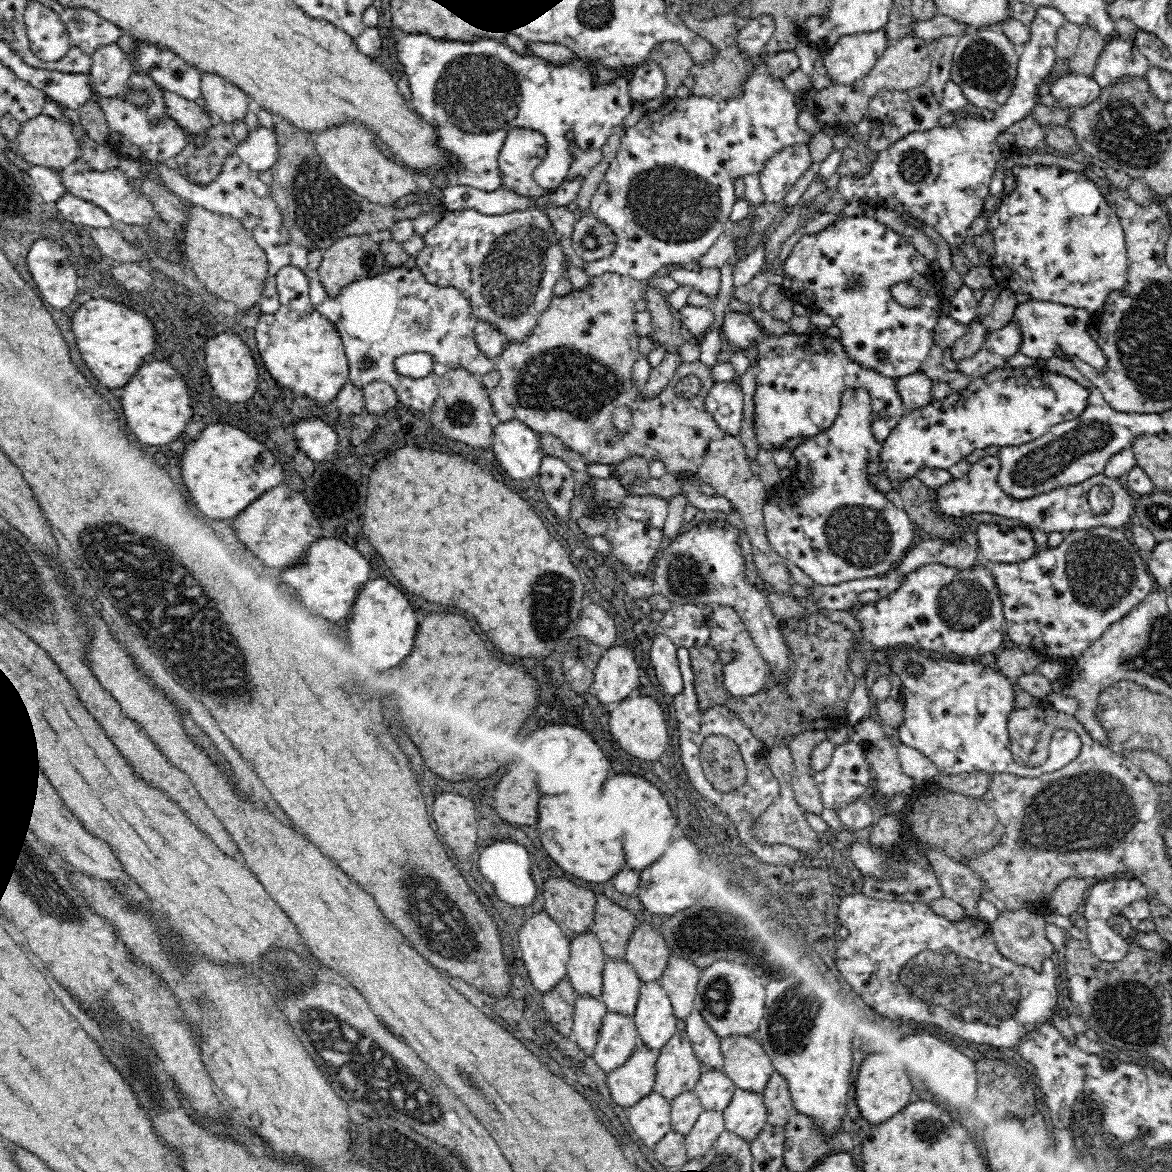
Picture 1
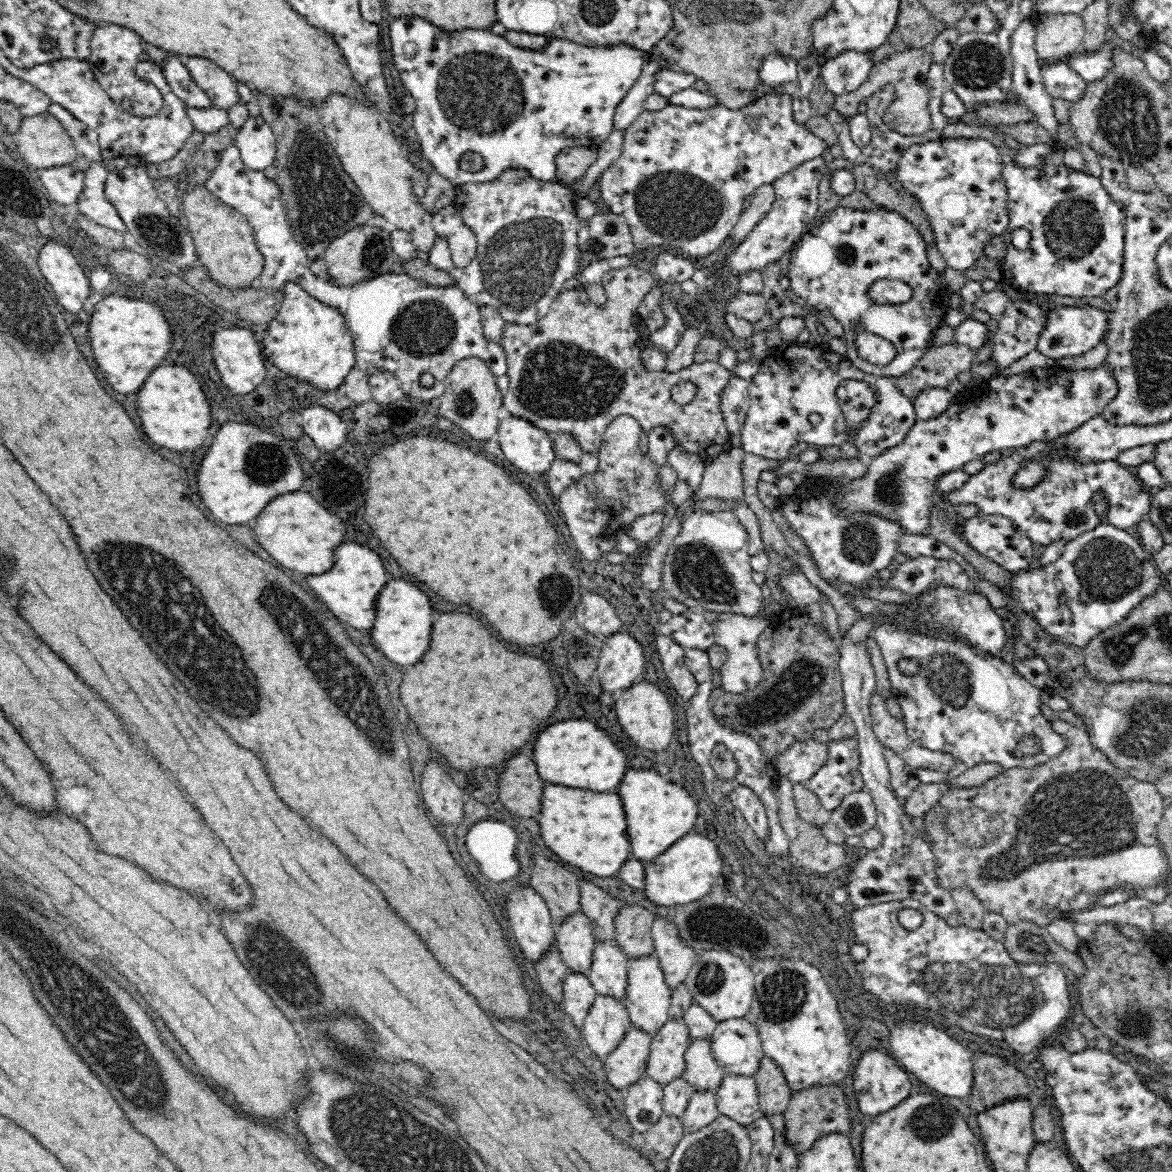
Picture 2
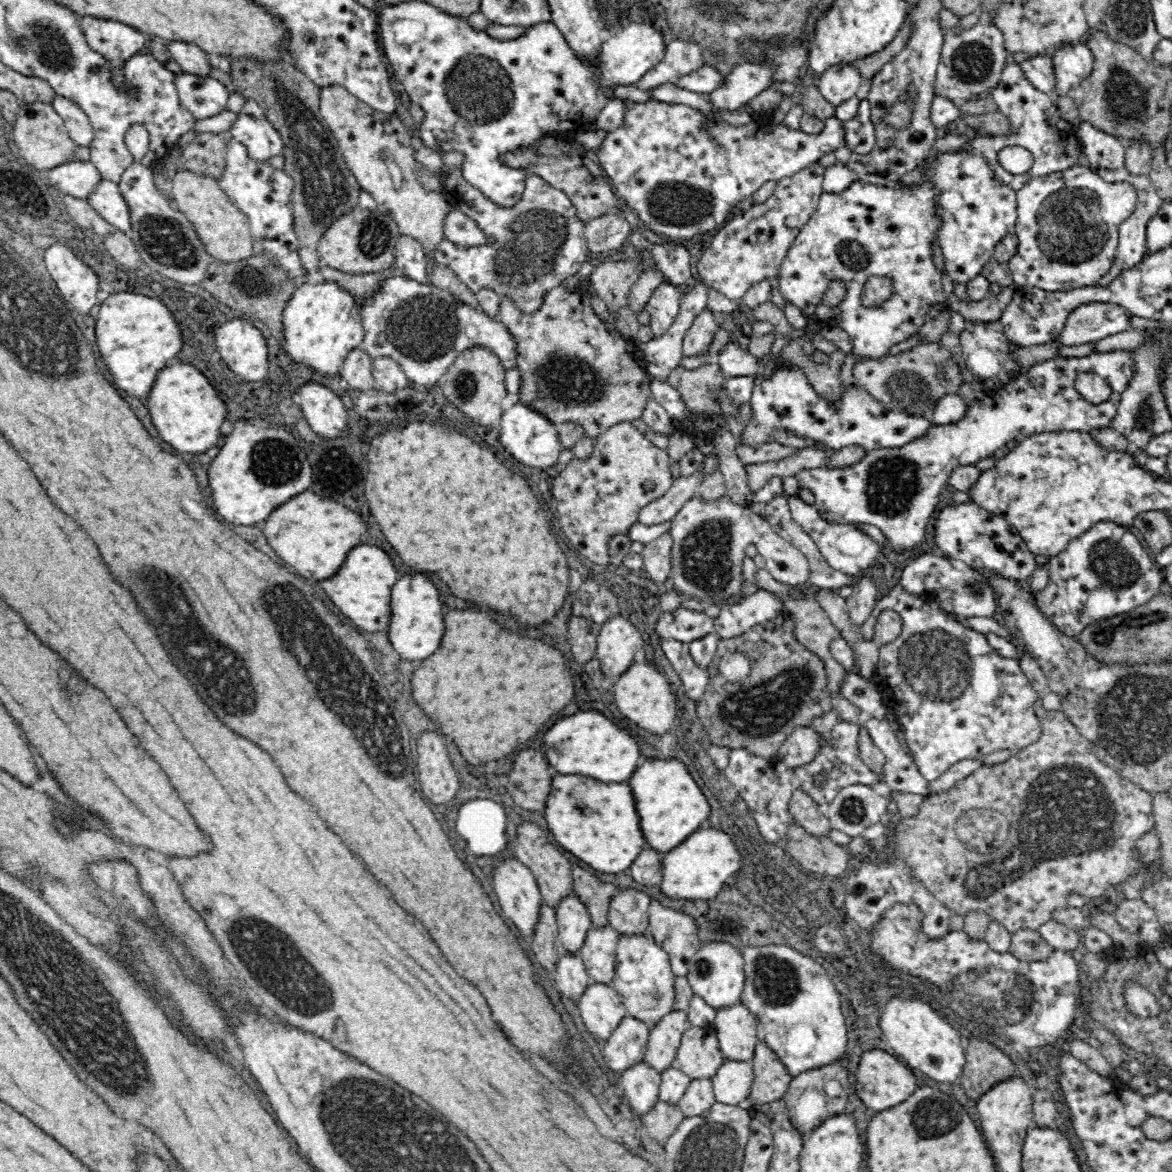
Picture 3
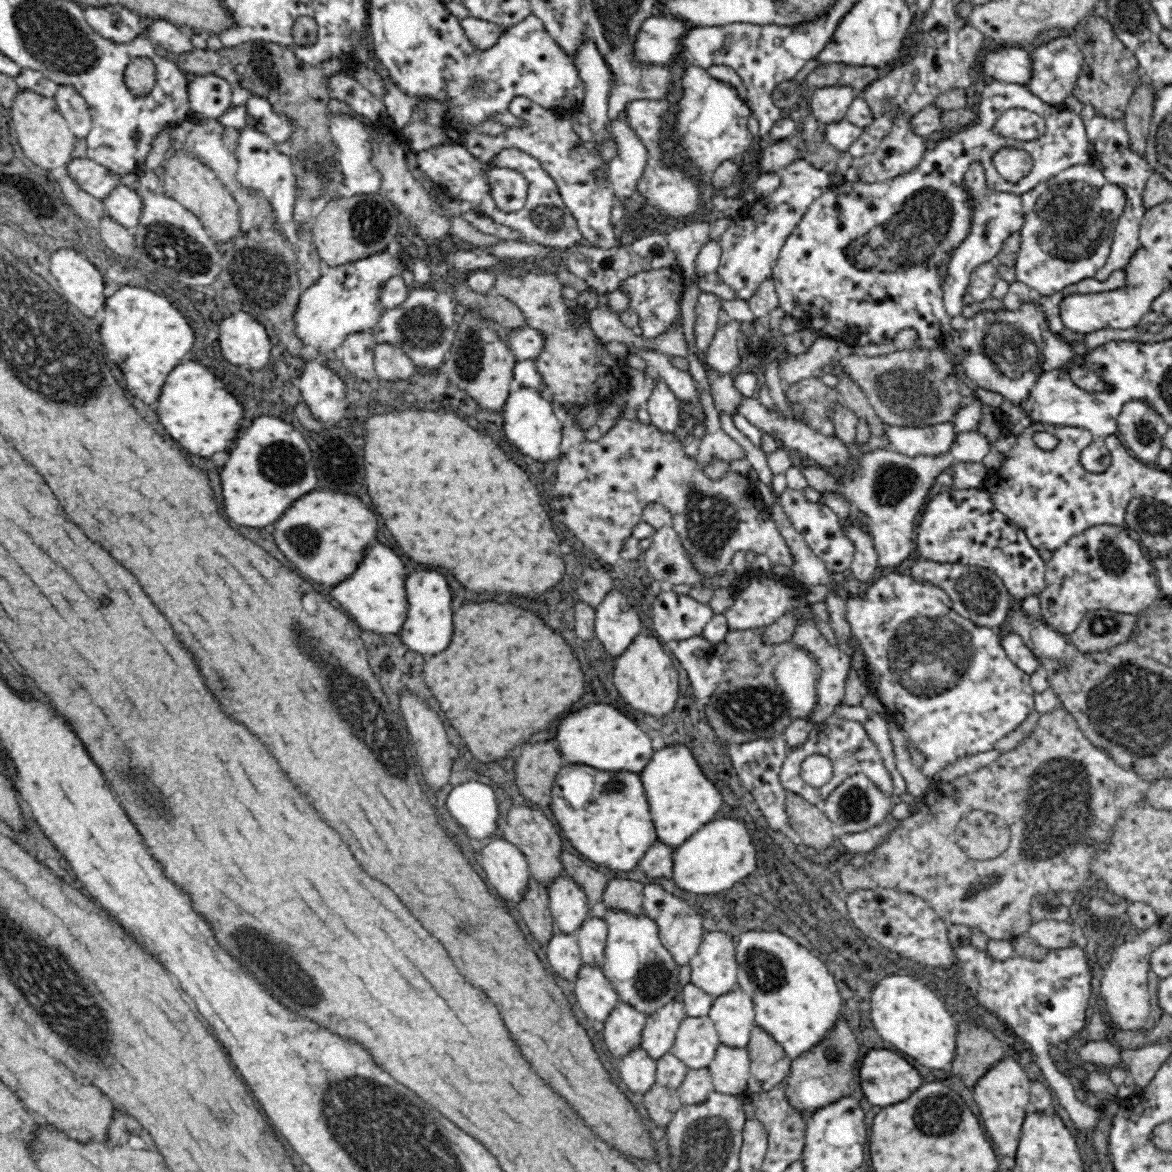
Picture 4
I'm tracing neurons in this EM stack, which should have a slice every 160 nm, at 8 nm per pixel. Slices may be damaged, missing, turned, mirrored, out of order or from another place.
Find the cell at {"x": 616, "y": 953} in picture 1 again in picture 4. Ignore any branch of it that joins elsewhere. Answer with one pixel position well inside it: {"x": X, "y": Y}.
{"x": 593, "y": 882}

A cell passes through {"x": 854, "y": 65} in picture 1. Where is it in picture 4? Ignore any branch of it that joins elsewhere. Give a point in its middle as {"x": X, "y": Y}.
{"x": 830, "y": 104}

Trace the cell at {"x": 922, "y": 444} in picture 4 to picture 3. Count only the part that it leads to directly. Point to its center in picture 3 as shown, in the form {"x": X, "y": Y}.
{"x": 786, "y": 401}

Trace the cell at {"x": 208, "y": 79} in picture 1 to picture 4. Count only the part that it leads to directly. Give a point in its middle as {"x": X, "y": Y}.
{"x": 165, "y": 35}

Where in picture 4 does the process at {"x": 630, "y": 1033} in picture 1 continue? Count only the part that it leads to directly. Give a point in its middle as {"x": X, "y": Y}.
{"x": 596, "y": 997}

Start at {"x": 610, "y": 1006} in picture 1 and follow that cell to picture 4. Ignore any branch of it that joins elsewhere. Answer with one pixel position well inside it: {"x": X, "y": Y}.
{"x": 592, "y": 938}

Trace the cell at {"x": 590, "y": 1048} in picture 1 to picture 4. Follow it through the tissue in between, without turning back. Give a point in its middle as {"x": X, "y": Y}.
{"x": 564, "y": 956}

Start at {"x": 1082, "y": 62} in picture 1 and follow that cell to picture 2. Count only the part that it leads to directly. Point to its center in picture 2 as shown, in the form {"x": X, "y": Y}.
{"x": 1095, "y": 17}

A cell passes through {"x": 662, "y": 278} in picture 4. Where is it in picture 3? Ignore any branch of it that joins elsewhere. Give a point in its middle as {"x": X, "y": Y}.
{"x": 664, "y": 306}

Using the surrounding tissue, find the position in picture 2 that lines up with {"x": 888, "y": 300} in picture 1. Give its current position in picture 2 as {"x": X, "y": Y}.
{"x": 892, "y": 303}

